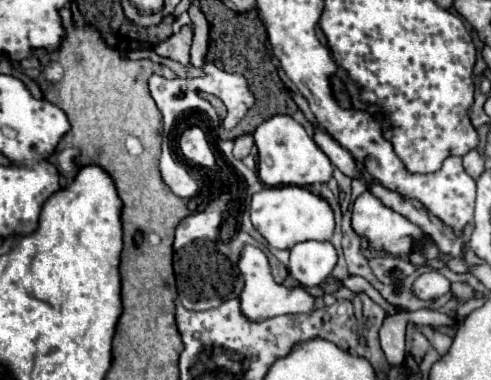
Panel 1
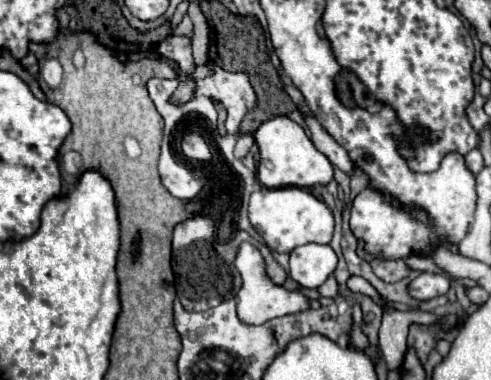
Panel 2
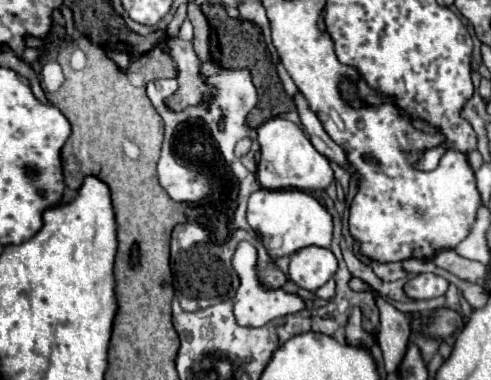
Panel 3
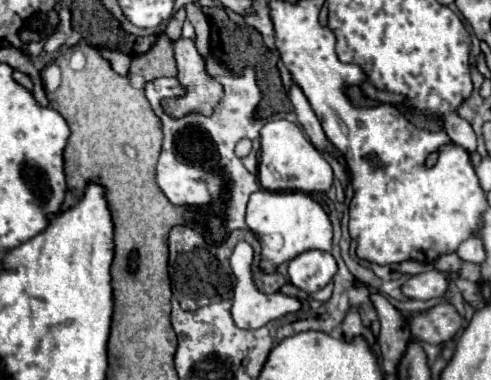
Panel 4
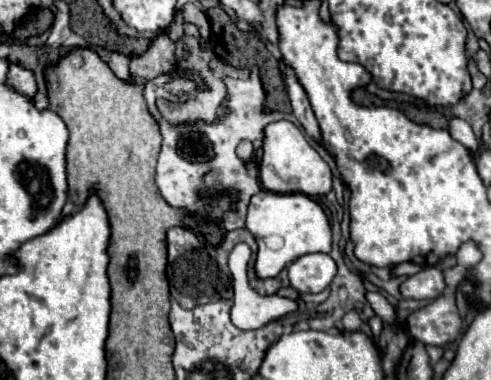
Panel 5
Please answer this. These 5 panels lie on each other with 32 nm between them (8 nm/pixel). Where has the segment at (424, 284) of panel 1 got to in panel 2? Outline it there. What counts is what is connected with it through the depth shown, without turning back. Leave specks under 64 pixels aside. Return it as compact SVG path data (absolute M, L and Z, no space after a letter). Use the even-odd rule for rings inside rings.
M422 272L410 284L410 296L418 298L418 300L432 300L436 296L448 294L448 290L450 290L450 280L442 274L434 274L434 272Z

